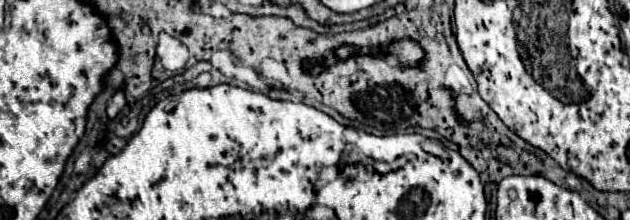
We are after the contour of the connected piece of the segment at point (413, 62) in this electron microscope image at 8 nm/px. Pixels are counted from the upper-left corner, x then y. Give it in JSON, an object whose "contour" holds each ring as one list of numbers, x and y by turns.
{"contour":[[397,39,387,47,371,47,367,55,395,55,403,67,419,67,423,61,423,49,411,39]]}

